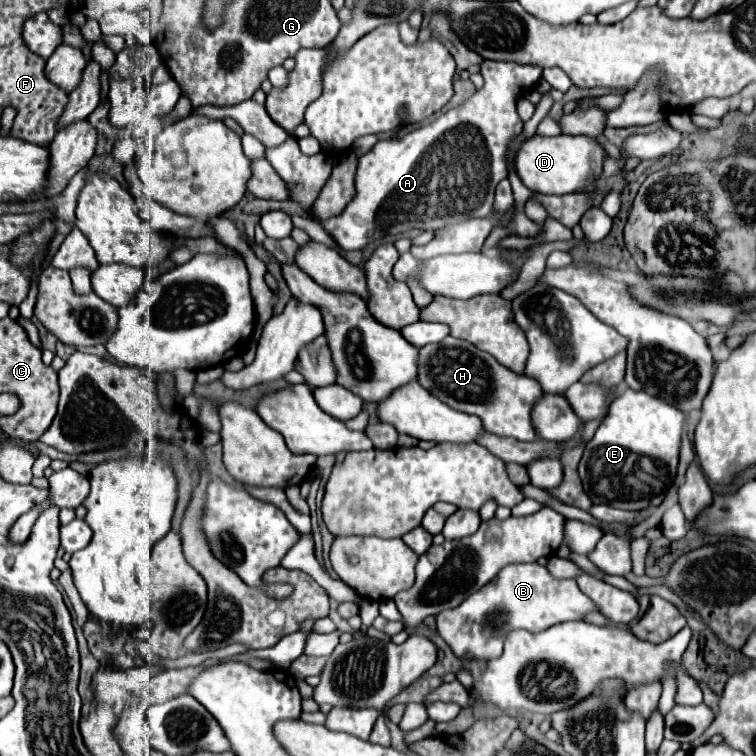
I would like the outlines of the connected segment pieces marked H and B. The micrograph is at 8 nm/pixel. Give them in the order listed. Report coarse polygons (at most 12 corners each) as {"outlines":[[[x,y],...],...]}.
{"outlines":[[[466,340],[420,348],[418,382],[490,434],[538,438],[542,398]],[[508,564],[436,616],[456,656],[500,656],[512,630],[600,612],[574,580]]]}

